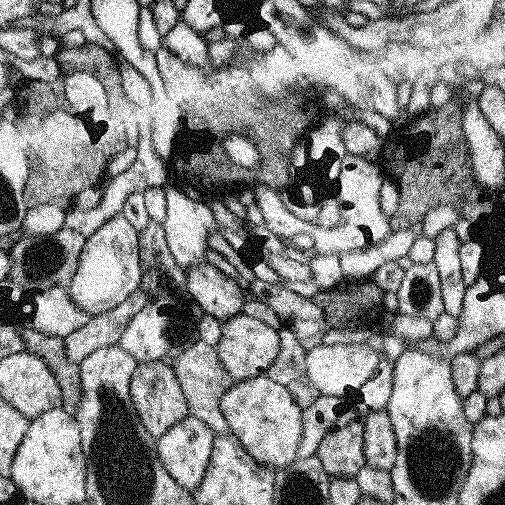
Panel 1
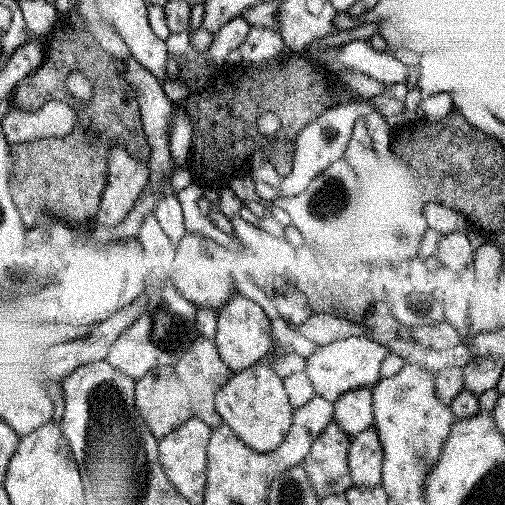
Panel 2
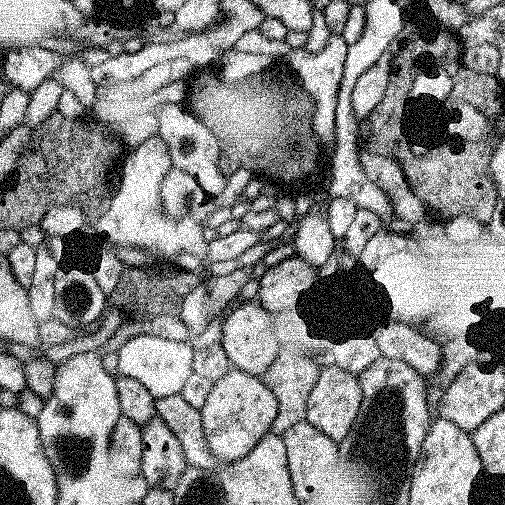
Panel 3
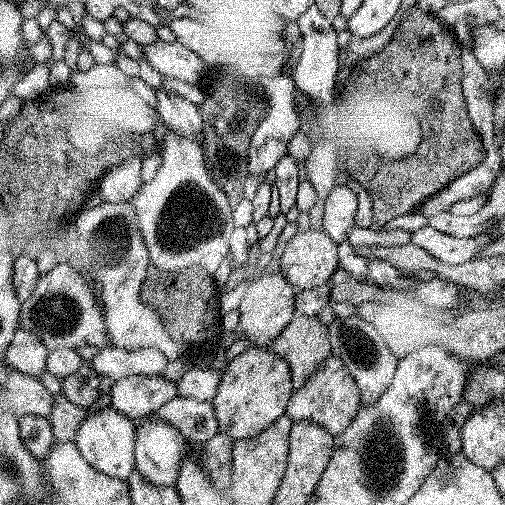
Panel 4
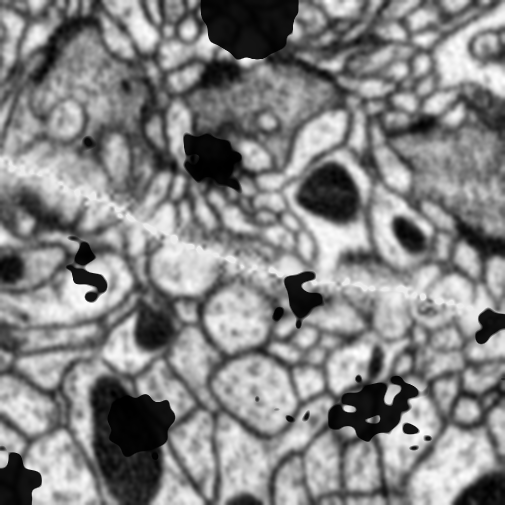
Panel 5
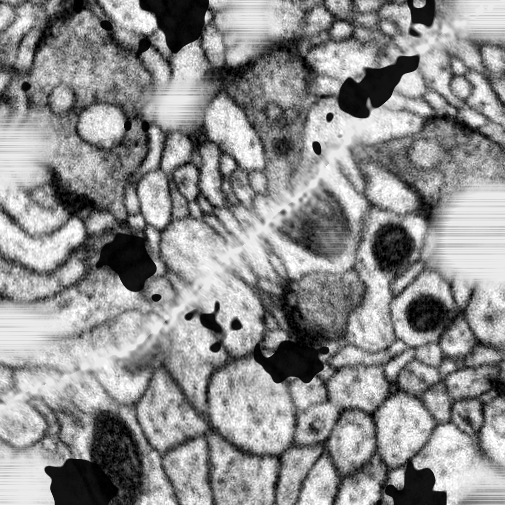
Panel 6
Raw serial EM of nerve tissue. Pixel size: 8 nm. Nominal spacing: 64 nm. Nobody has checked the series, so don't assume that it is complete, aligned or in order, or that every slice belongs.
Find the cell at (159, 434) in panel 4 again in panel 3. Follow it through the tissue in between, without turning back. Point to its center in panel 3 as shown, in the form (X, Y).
(138, 403)

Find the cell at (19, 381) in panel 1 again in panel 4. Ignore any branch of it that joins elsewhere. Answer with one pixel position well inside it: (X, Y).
(490, 438)

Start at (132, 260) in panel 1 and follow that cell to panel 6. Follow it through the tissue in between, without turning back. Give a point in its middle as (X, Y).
(97, 298)

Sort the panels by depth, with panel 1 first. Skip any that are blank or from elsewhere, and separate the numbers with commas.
1, 3, 2, 5, 6, 4

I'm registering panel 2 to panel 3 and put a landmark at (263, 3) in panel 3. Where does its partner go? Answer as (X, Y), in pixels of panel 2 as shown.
(250, 4)

